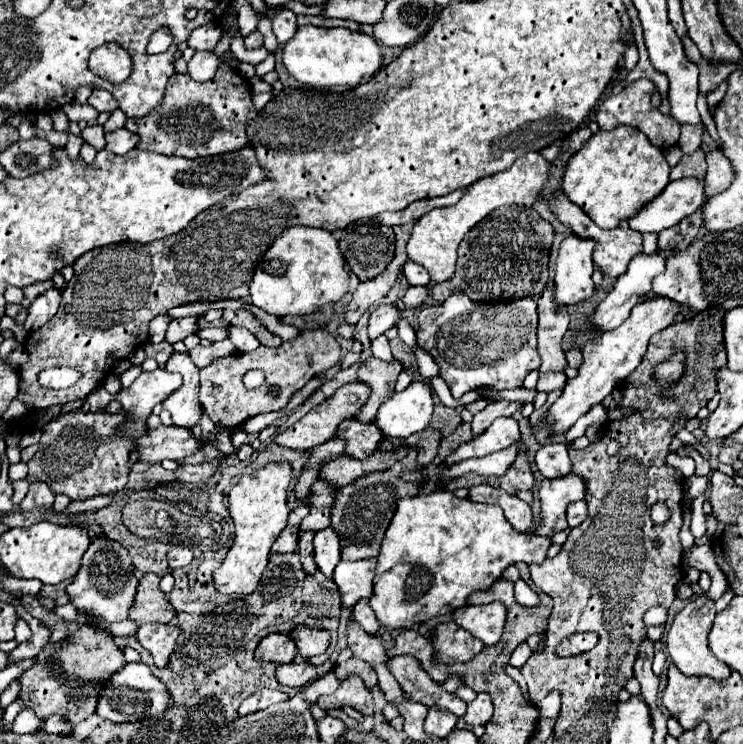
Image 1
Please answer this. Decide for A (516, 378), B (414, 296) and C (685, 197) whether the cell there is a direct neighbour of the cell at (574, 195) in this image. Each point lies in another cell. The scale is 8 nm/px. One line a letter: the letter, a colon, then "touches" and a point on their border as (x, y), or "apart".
A: apart
B: apart
C: touches (650, 200)

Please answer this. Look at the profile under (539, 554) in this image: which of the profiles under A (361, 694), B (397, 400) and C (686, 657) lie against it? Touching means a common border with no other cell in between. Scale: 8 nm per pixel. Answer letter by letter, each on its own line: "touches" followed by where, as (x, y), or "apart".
A: apart
B: apart
C: apart

